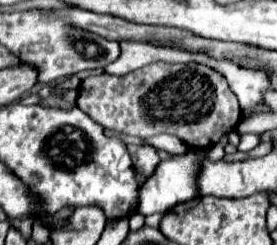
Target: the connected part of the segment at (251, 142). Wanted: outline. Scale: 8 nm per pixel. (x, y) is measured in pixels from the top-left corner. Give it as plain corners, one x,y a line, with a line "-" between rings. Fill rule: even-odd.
239,133
241,135
241,143
239,143
239,151
243,151
243,153
247,153
247,151
251,151
251,149
255,149
257,145
259,145
259,135
251,135
251,133
247,133
247,135
243,135
243,133

